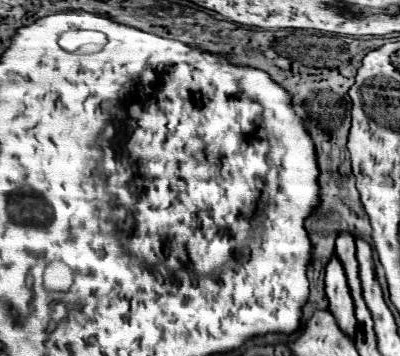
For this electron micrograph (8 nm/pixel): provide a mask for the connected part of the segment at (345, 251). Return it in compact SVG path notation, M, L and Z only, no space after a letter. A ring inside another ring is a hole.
M340 232L336 238L336 256L340 258L344 270L358 270L358 262L356 262L356 244L354 244L354 236L350 232Z

